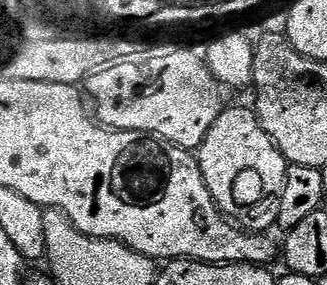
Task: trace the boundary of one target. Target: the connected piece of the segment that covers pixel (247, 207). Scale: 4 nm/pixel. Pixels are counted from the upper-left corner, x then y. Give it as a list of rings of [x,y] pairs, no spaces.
[[[233,105],[226,108],[219,120],[211,124],[195,157],[201,163],[203,180],[207,180],[207,188],[222,214],[238,223],[248,224],[257,232],[277,226],[279,200],[283,196],[283,184],[287,184],[290,165],[271,136],[263,132],[256,109]]]

